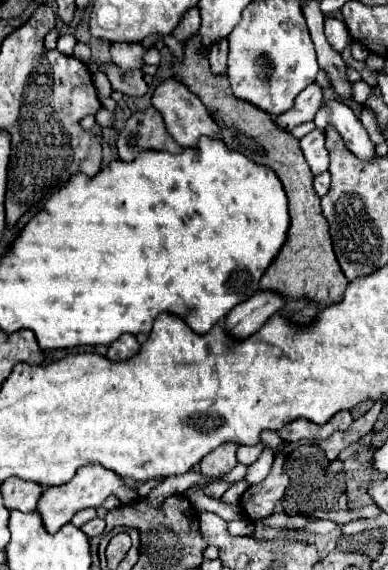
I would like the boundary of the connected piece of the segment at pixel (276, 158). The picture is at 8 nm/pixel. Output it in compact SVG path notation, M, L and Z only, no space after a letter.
M196 36L190 38L188 44L184 46L184 62L174 62L174 78L186 84L202 100L206 110L214 116L216 124L222 126L222 140L226 142L228 148L242 152L256 164L270 166L280 178L290 204L290 230L288 230L288 240L280 250L278 258L262 276L260 290L272 290L280 294L284 302L300 300L300 298L306 298L308 302L312 302L312 306L304 306L296 314L288 314L288 318L298 326L308 326L314 322L318 312L326 308L326 304L340 302L344 288L348 286L348 280L340 270L332 250L328 222L320 208L320 196L312 186L314 174L310 172L300 152L298 140L290 132L280 130L266 112L262 112L260 108L248 102L238 100L230 90L228 78L214 76L210 72L208 58L198 48L200 48L200 38Z

